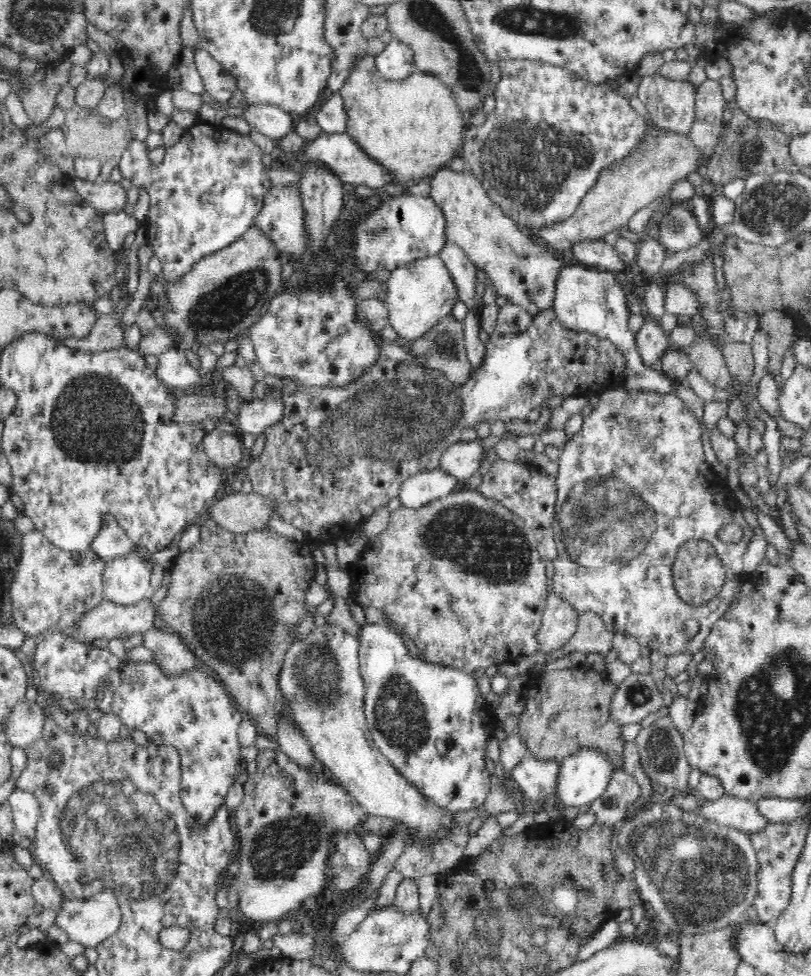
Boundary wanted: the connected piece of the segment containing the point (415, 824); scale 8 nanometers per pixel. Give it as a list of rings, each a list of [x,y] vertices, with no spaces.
[[[325,624],[316,627],[308,638],[298,640],[298,643],[294,643],[294,648],[290,646],[287,650],[280,670],[279,690],[283,690],[284,697],[288,695],[292,699],[290,715],[296,722],[300,722],[298,725],[304,729],[302,733],[310,739],[319,764],[330,769],[331,777],[358,802],[364,813],[393,820],[398,829],[405,831],[407,841],[411,844],[436,846],[446,840],[456,828],[456,814],[452,809],[440,807],[426,799],[391,766],[371,742],[363,707],[365,688],[359,671],[358,644],[356,637],[346,633],[338,625]]]

